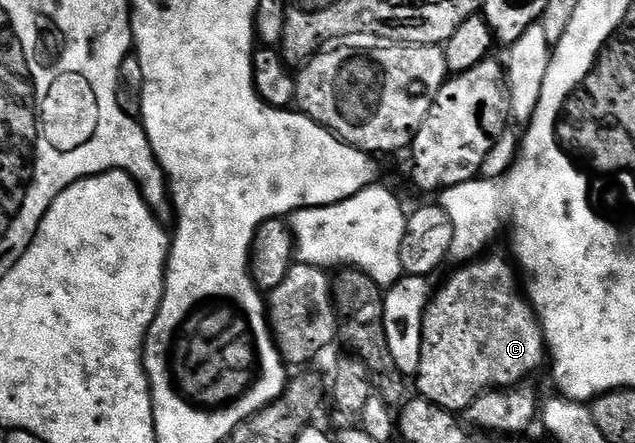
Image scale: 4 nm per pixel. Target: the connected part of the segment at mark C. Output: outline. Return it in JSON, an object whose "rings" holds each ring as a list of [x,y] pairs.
{"rings":[[[489,255],[463,263],[454,269],[458,271],[452,272],[447,277],[446,284],[435,290],[422,318],[417,394],[455,413],[465,412],[466,407],[472,405],[472,401],[476,401],[476,397],[480,397],[485,391],[525,384],[529,380],[526,378],[548,359],[546,338],[542,336],[538,314],[534,312],[529,299],[524,297],[519,276],[511,260],[506,260],[502,255]]]}

